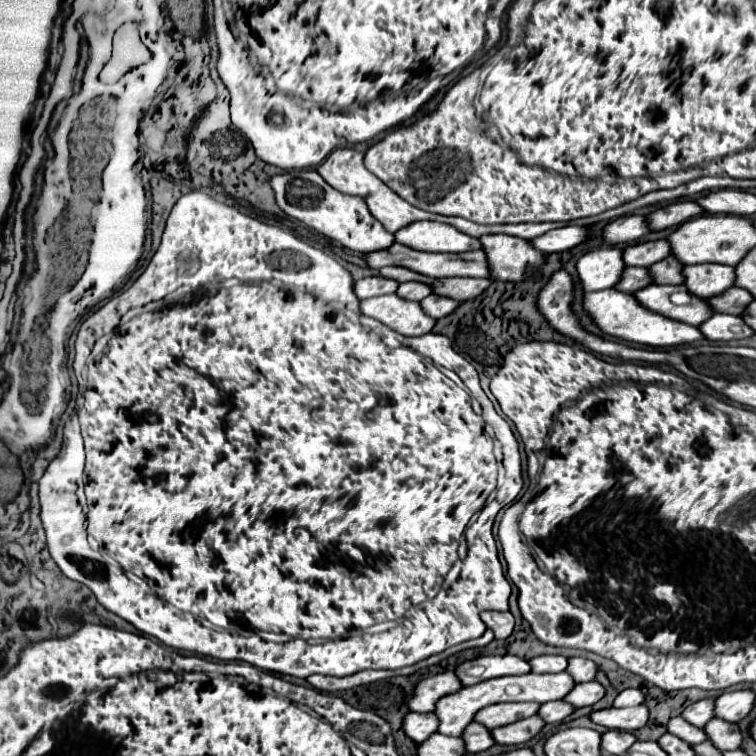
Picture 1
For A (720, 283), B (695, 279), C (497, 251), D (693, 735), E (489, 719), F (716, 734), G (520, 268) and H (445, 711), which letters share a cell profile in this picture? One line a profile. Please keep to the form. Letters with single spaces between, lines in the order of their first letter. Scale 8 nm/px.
A B
C G
D
E
F
H

